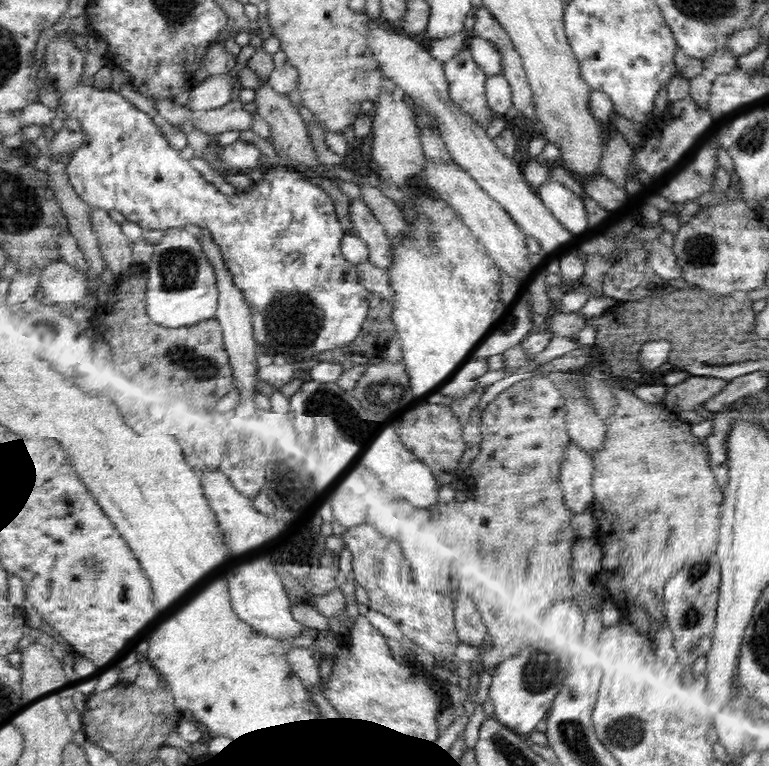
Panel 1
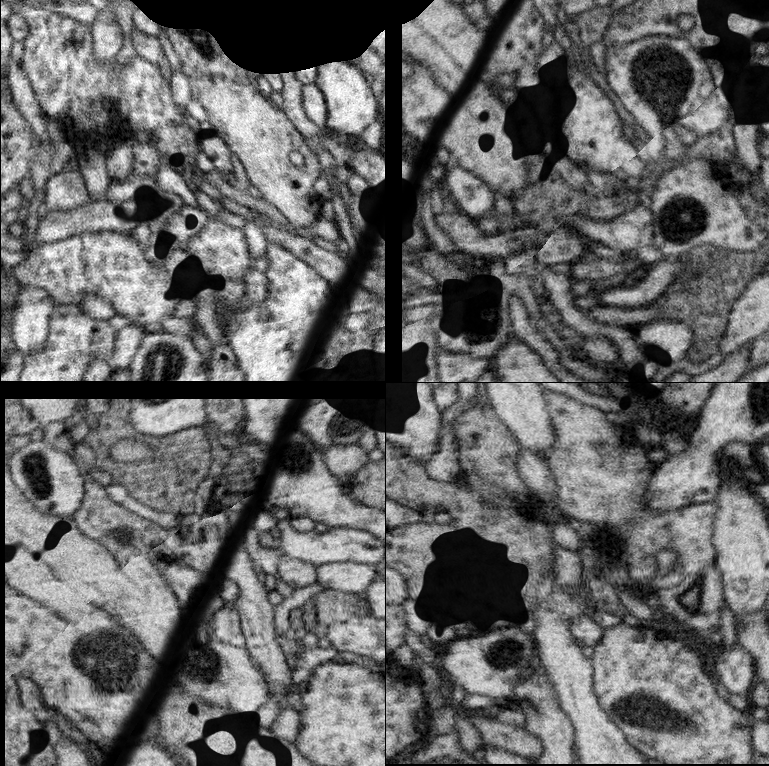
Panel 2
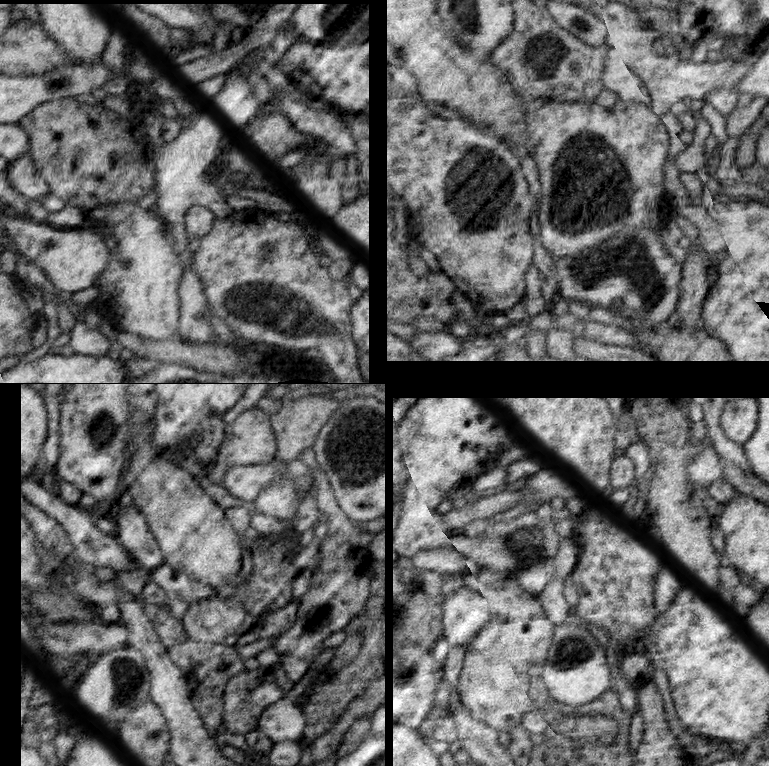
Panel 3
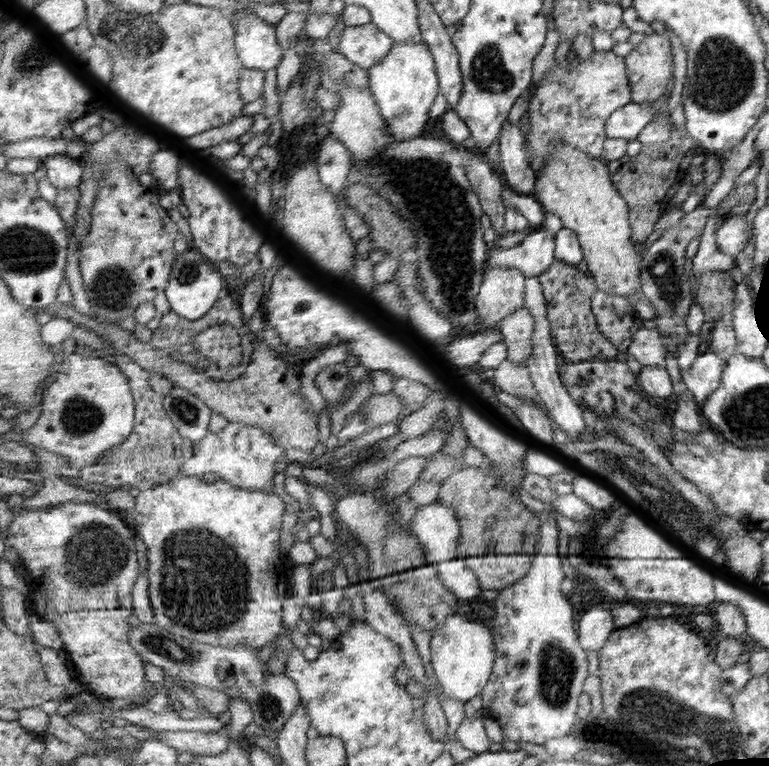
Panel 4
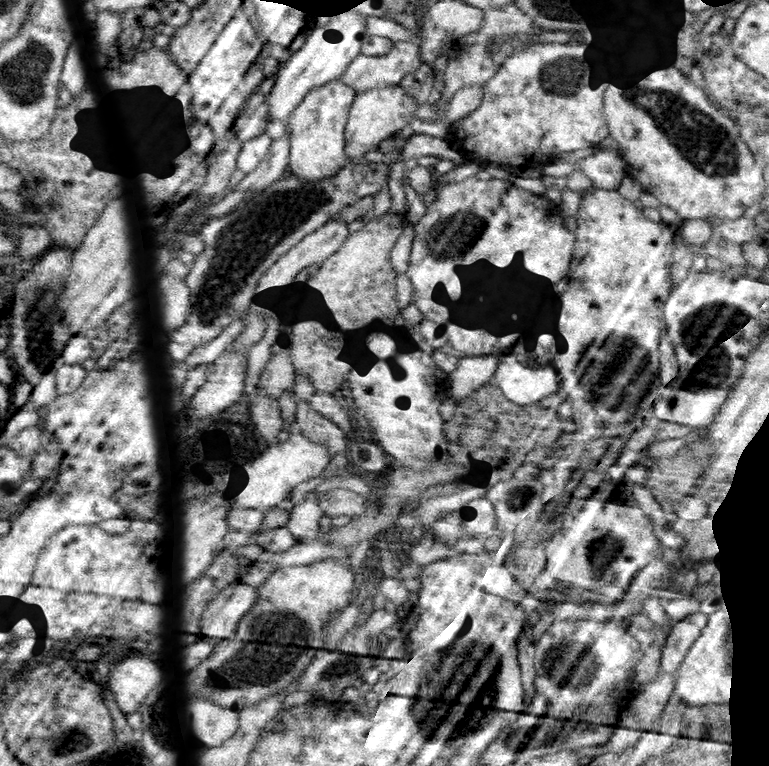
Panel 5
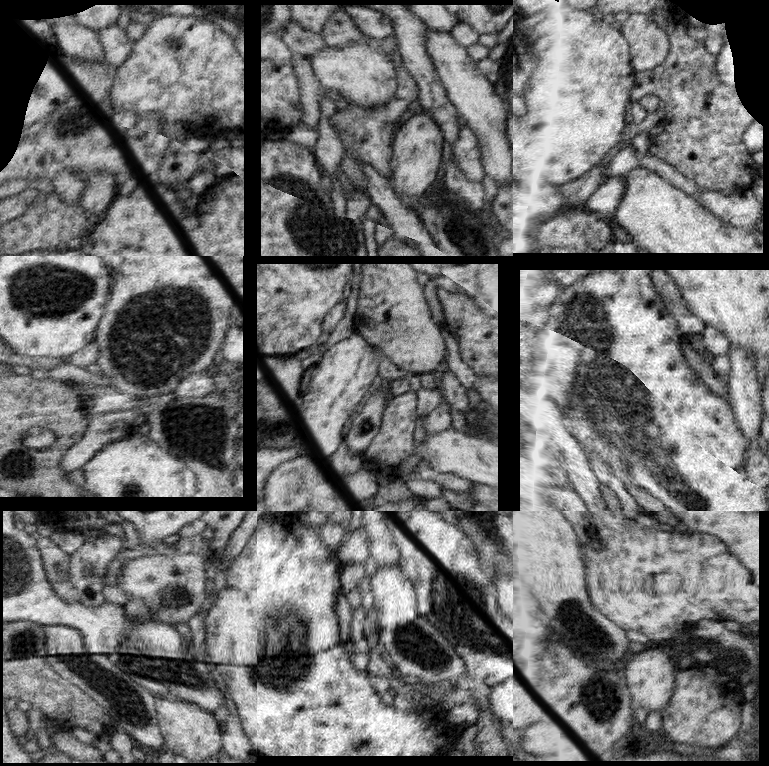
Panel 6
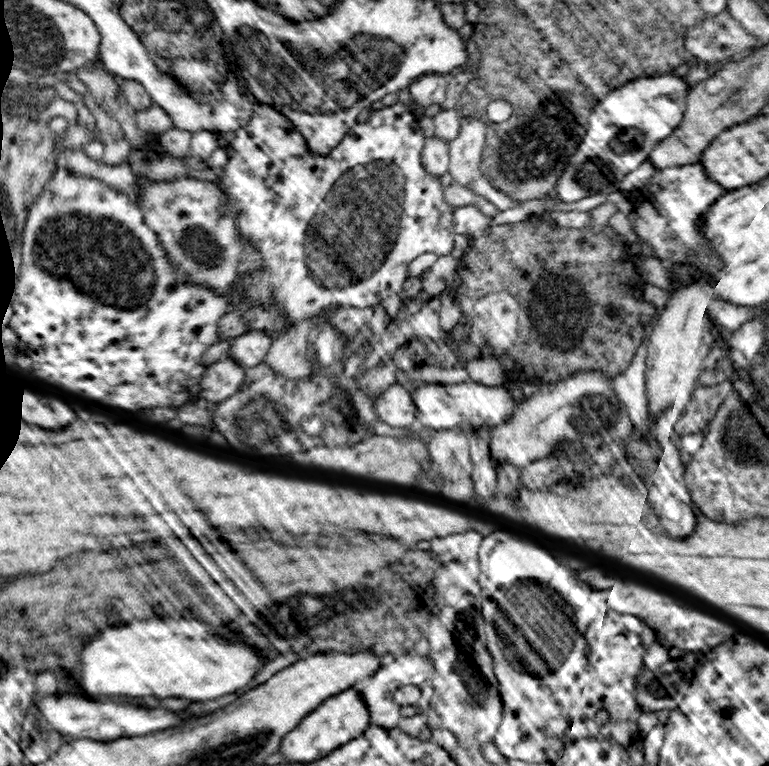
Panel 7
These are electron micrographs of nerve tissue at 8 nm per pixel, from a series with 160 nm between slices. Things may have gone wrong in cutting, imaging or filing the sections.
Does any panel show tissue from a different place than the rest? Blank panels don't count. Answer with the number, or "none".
7

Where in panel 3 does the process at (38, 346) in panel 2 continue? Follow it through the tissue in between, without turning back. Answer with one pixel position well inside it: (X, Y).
(468, 613)

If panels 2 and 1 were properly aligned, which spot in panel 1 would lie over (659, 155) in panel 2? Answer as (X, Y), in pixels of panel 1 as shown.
(700, 184)

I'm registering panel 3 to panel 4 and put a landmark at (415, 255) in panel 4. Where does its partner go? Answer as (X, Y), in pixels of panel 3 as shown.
(36, 622)

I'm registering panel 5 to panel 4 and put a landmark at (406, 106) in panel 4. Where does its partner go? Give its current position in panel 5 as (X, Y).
(312, 134)

